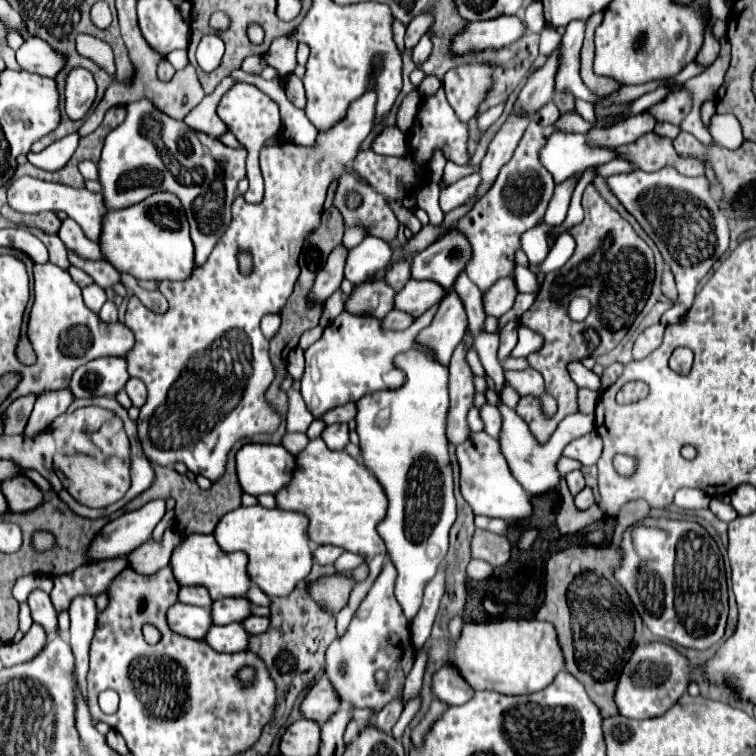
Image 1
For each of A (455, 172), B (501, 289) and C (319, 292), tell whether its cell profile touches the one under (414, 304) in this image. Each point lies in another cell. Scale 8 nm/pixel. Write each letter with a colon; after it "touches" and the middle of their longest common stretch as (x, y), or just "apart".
A: apart
B: apart
C: apart

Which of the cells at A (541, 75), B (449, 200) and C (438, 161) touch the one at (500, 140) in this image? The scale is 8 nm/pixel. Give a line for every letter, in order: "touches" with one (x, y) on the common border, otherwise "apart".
A: touches (521, 115)
B: touches (479, 186)
C: apart

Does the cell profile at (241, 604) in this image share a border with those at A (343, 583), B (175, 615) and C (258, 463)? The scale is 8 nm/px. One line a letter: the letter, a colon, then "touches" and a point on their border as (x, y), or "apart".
A: apart
B: touches (210, 616)
C: apart

